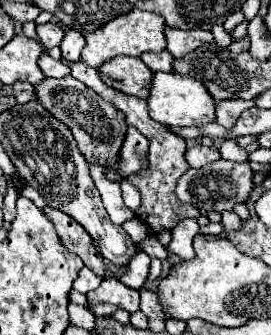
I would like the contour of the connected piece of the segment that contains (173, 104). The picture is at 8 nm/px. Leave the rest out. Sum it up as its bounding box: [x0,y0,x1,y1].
[147,72,215,126]

